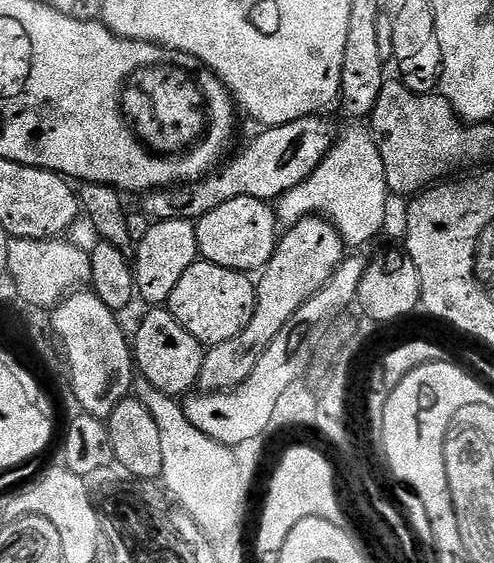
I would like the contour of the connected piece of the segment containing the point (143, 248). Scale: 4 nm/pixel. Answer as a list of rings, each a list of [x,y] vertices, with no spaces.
[[[161,219],[151,225],[153,227],[141,239],[139,236],[135,248],[136,293],[141,300],[144,298],[146,302],[152,303],[148,305],[164,305],[167,304],[170,293],[174,293],[174,285],[178,285],[182,273],[186,273],[186,269],[197,262],[196,225],[186,219]]]

